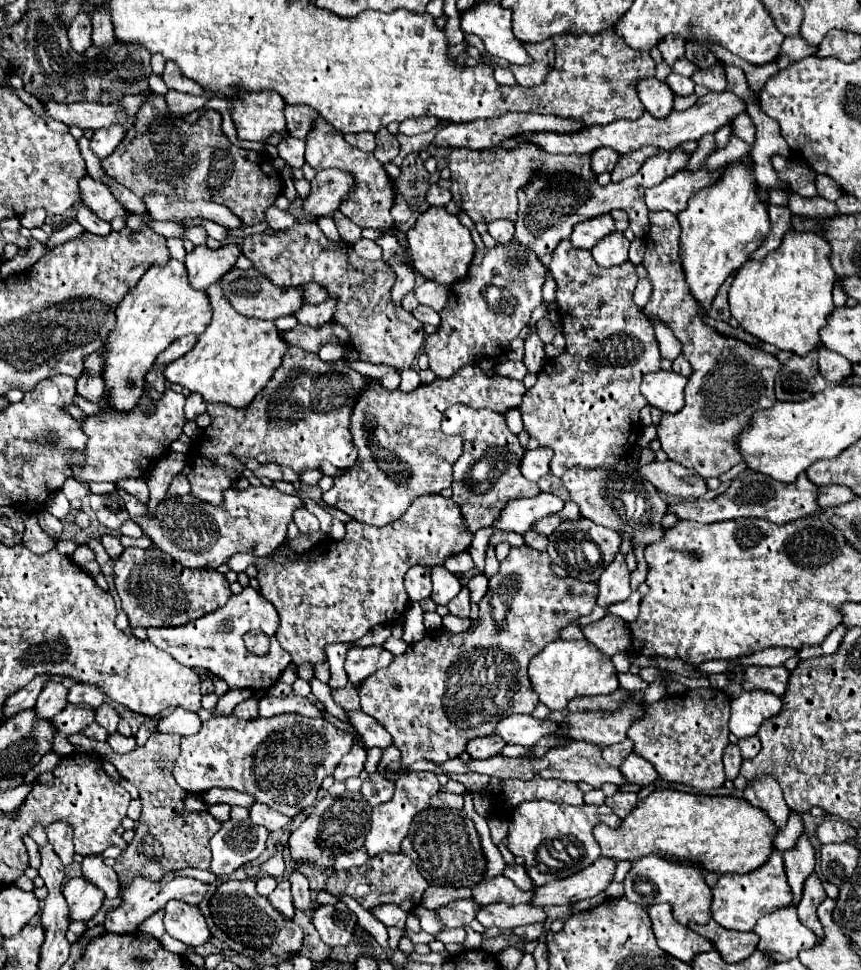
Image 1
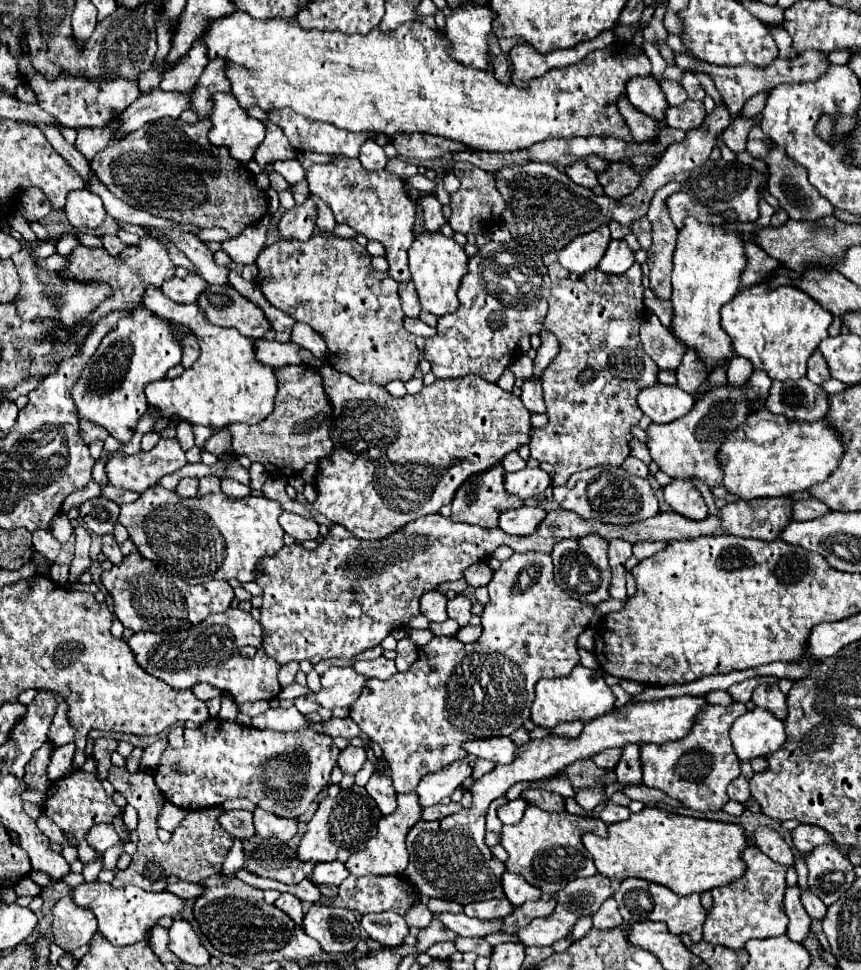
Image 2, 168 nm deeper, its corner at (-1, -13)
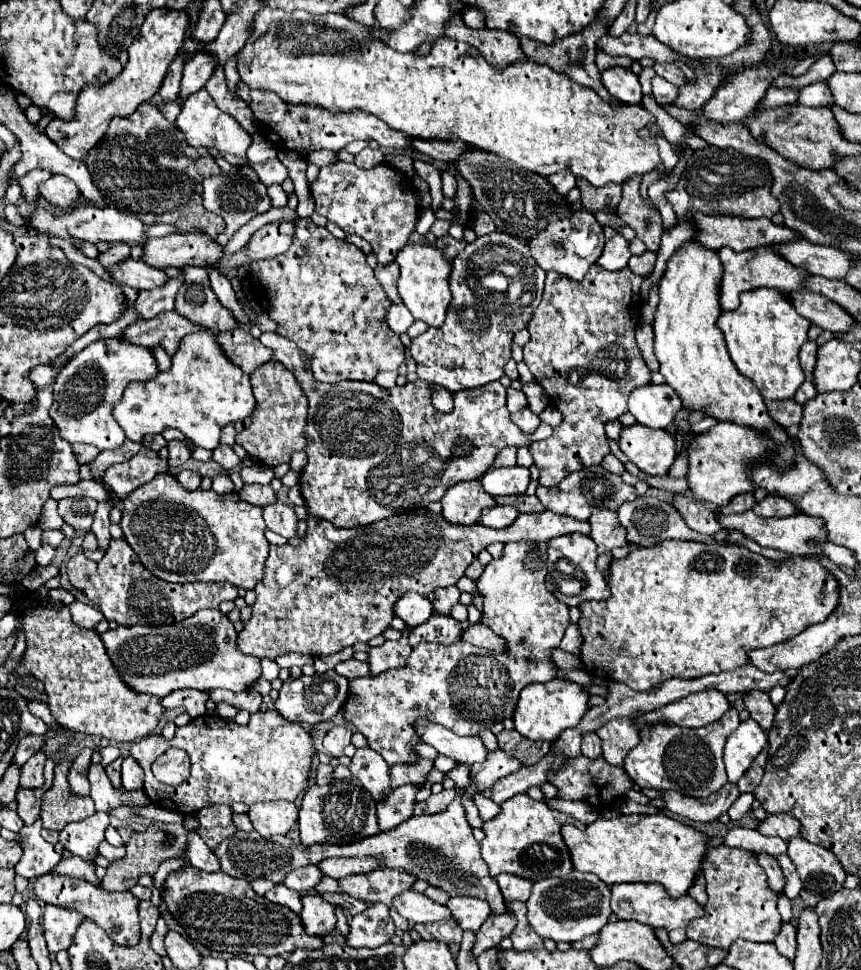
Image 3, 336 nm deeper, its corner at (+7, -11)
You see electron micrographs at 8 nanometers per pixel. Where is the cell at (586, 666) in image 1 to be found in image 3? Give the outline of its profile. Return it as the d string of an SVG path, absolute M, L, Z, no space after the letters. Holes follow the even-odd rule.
M551 680L547 684L529 684L523 688L521 696L519 696L519 704L515 706L513 712L513 722L515 722L515 730L521 736L527 736L529 740L557 740L559 734L567 728L573 728L579 724L579 720L585 716L587 712L587 700L589 694L583 692L583 688L579 684L573 682L565 682L565 680Z

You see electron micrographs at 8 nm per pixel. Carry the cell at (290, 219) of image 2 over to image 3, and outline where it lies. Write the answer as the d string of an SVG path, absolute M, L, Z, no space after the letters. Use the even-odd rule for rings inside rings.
M273 222L259 228L247 242L249 260L265 260L275 258L291 246L295 226L291 222Z

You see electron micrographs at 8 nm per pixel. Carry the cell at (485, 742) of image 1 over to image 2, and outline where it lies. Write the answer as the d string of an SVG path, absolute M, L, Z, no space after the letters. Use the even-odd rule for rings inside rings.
M467 756L459 762L453 762L449 768L441 770L439 774L427 774L417 786L423 808L437 804L445 796L451 796L463 784L465 778L471 778L473 774L471 762L475 762L475 758Z

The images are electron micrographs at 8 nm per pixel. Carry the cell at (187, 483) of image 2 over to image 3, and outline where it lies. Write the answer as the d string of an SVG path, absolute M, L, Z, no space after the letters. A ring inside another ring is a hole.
M181 470L181 472L177 474L177 480L179 480L179 484L181 484L183 488L187 488L187 490L197 490L197 488L201 486L201 474L197 474L197 472L193 472L193 470Z

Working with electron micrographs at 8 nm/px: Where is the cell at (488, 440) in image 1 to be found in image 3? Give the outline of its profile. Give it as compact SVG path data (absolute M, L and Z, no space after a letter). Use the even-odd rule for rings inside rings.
M479 480L459 482L447 488L441 498L441 514L453 524L475 524L483 508L495 506L493 496L489 496Z

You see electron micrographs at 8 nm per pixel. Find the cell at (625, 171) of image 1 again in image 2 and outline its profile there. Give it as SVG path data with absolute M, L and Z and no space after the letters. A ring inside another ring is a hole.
M609 162L607 170L599 174L599 182L605 188L607 196L619 200L639 186L641 174L635 174L629 162Z

